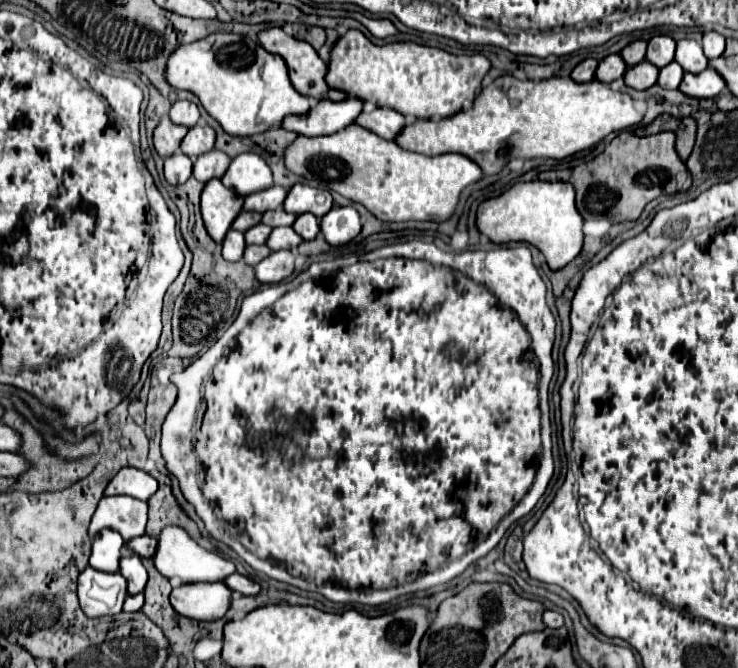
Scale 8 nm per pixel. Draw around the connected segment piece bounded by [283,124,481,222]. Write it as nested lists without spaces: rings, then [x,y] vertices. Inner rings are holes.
[[[349,124],[347,128],[331,134],[331,136],[297,136],[283,154],[285,168],[297,176],[303,176],[309,184],[327,188],[331,192],[337,192],[345,196],[347,200],[363,204],[375,218],[383,222],[405,222],[405,220],[433,220],[433,222],[445,222],[459,200],[459,194],[465,186],[471,182],[477,182],[481,178],[481,168],[467,160],[463,154],[441,154],[441,156],[423,156],[417,152],[403,150],[395,146],[391,140],[383,140],[377,134],[357,126]]]

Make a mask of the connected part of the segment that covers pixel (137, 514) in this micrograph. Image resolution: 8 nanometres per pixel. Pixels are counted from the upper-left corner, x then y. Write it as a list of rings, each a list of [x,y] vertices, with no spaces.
[[[103,496],[91,526],[89,526],[89,536],[97,536],[103,528],[117,530],[123,540],[131,540],[135,536],[145,534],[145,524],[147,524],[147,502],[131,498],[131,496]]]

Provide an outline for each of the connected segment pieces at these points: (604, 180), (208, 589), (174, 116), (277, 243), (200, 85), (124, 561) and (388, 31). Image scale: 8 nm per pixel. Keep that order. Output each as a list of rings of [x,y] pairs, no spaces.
[[[619,132],[609,146],[591,162],[575,166],[567,172],[539,172],[539,180],[563,180],[575,186],[575,204],[583,220],[593,220],[599,214],[607,214],[611,222],[637,220],[645,204],[661,194],[683,192],[691,186],[691,174],[675,152],[675,134],[659,132],[653,136],[635,136],[631,132]]]
[[[193,582],[171,592],[171,606],[191,620],[219,620],[231,606],[231,588],[225,582]]]
[[[187,100],[175,102],[175,104],[171,106],[169,118],[171,118],[171,122],[175,122],[175,124],[179,124],[179,126],[193,128],[193,126],[197,124],[197,120],[199,120],[199,108],[197,108],[197,104],[187,102]]]
[[[283,226],[283,228],[273,228],[267,240],[267,246],[271,250],[295,250],[301,242],[303,238],[299,238],[299,234],[295,234],[293,228]]]
[[[217,32],[209,34],[201,40],[195,40],[191,44],[179,46],[169,58],[165,66],[165,80],[169,86],[177,90],[189,90],[193,92],[209,116],[213,116],[221,128],[231,136],[251,136],[267,130],[271,124],[279,124],[287,114],[305,114],[311,104],[307,98],[303,98],[289,82],[287,66],[283,58],[275,54],[267,54],[257,42],[241,36],[241,34],[229,34],[229,32]]]
[[[131,556],[131,558],[121,558],[121,574],[125,576],[127,584],[129,584],[129,594],[139,594],[143,592],[145,584],[147,584],[147,570],[141,564],[139,556]]]
[[[361,14],[361,24],[365,28],[369,28],[369,32],[375,38],[385,38],[385,36],[393,36],[397,34],[397,28],[387,20],[387,18],[367,18]]]

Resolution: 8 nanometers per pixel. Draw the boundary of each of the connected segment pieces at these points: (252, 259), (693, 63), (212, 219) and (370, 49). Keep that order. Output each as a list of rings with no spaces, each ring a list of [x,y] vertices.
[[[263,244],[263,246],[247,246],[243,260],[245,260],[249,266],[257,266],[263,258],[269,256],[269,252],[271,252],[271,250],[269,250],[265,244]]]
[[[685,38],[677,42],[677,50],[675,50],[675,62],[691,74],[699,74],[707,68],[707,58],[703,56],[703,48],[699,46],[697,40]]]
[[[211,180],[201,192],[201,214],[209,236],[221,242],[233,224],[233,218],[243,210],[243,198],[225,188],[221,180]]]
[[[347,30],[331,48],[329,62],[327,62],[327,84],[335,90],[341,90],[349,96],[355,96],[363,102],[375,102],[377,106],[387,106],[391,110],[401,112],[403,116],[415,116],[415,118],[433,118],[433,116],[451,116],[459,112],[465,104],[473,102],[475,90],[481,88],[483,76],[489,72],[491,64],[485,56],[453,56],[439,48],[419,46],[415,42],[393,42],[385,46],[373,44],[363,32],[359,30]]]

